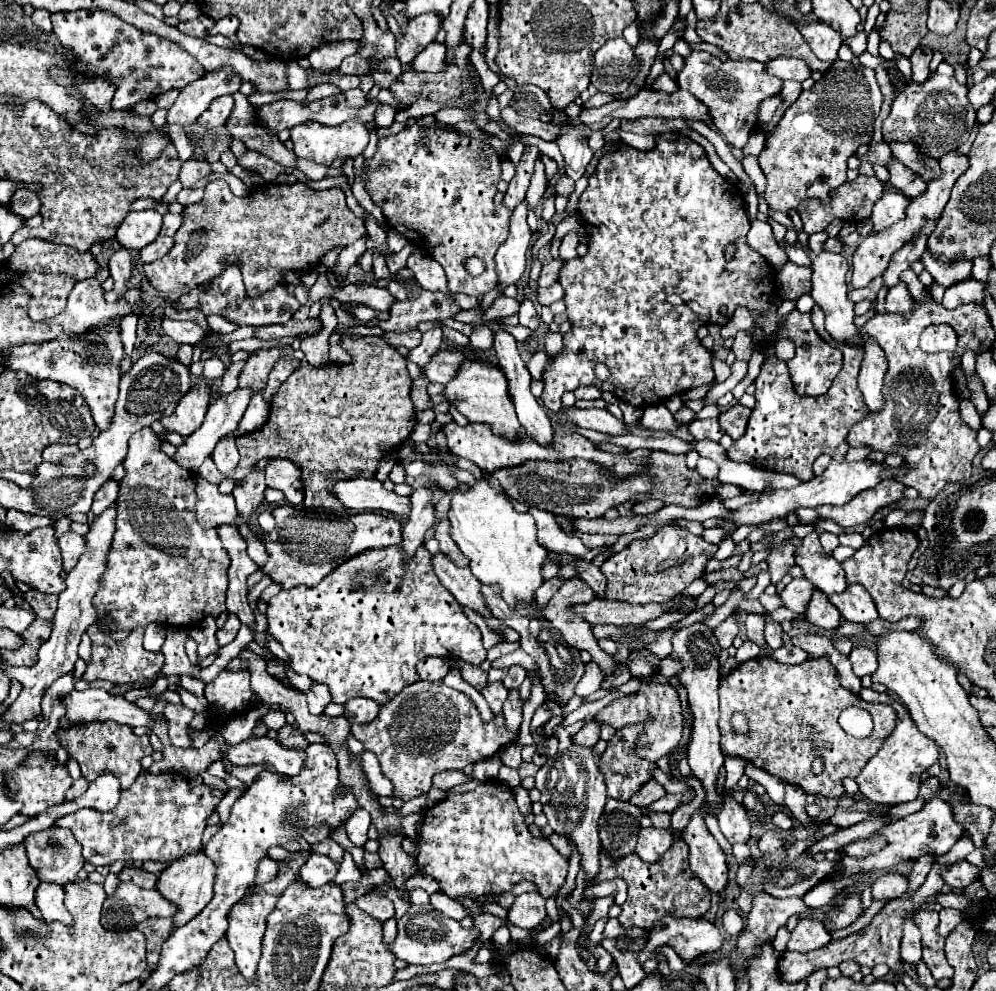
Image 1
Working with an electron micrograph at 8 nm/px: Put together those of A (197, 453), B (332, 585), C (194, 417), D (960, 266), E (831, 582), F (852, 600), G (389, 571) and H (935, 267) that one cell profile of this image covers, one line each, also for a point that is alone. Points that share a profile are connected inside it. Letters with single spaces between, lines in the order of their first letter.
A
B G
C
D H
E
F

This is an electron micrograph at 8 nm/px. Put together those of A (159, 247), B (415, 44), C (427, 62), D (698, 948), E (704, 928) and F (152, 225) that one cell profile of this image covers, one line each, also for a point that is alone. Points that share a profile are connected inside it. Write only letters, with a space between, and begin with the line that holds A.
A
B
C
D E
F

